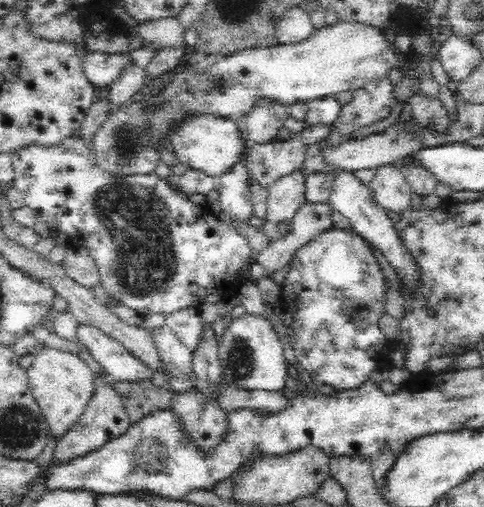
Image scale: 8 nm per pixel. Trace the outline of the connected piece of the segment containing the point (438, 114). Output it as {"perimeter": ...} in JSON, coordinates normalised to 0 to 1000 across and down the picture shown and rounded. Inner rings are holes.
{"perimeter":[[[860,181],[845,191],[839,203],[847,205],[851,241],[860,252],[876,254],[884,247],[884,239],[895,239],[903,247],[899,262],[924,262],[930,243],[926,219],[905,193],[884,191],[876,183]]]}

